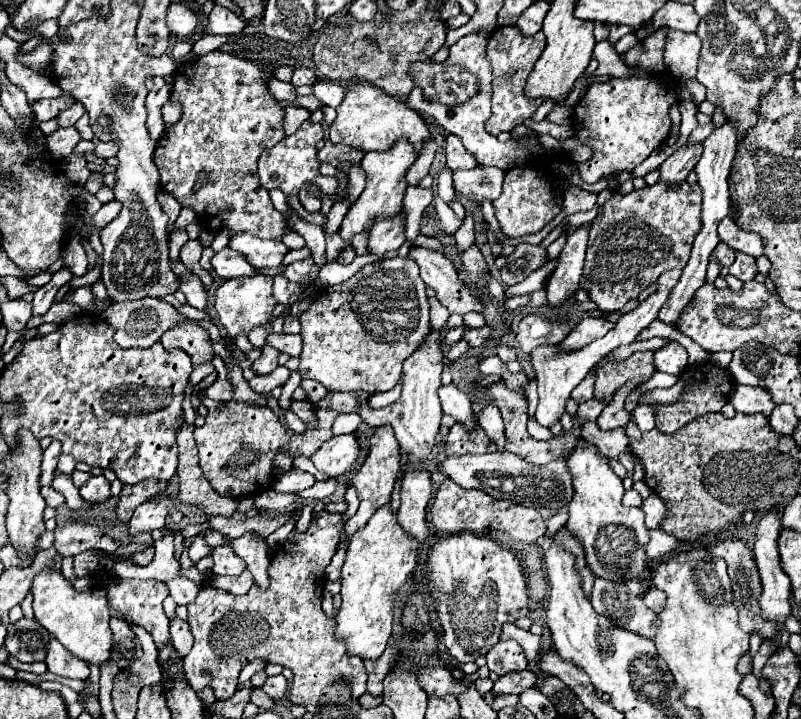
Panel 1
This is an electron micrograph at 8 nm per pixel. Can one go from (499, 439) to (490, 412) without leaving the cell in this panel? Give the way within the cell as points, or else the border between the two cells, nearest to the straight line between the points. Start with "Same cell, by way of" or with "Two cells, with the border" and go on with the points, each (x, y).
Same cell, by way of (493, 426)

